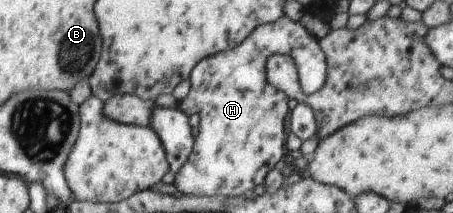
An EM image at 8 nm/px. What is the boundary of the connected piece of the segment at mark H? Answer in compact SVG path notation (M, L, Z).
M281 16L271 23L258 25L249 36L234 48L220 51L202 59L190 73L190 90L179 102L184 113L198 113L199 133L186 164L175 174L174 185L190 196L243 196L245 191L260 191L267 172L285 155L285 115L288 95L277 90L266 78L267 60L275 53L291 55L295 60L303 93L315 93L326 80L326 57L318 39L299 21Z

